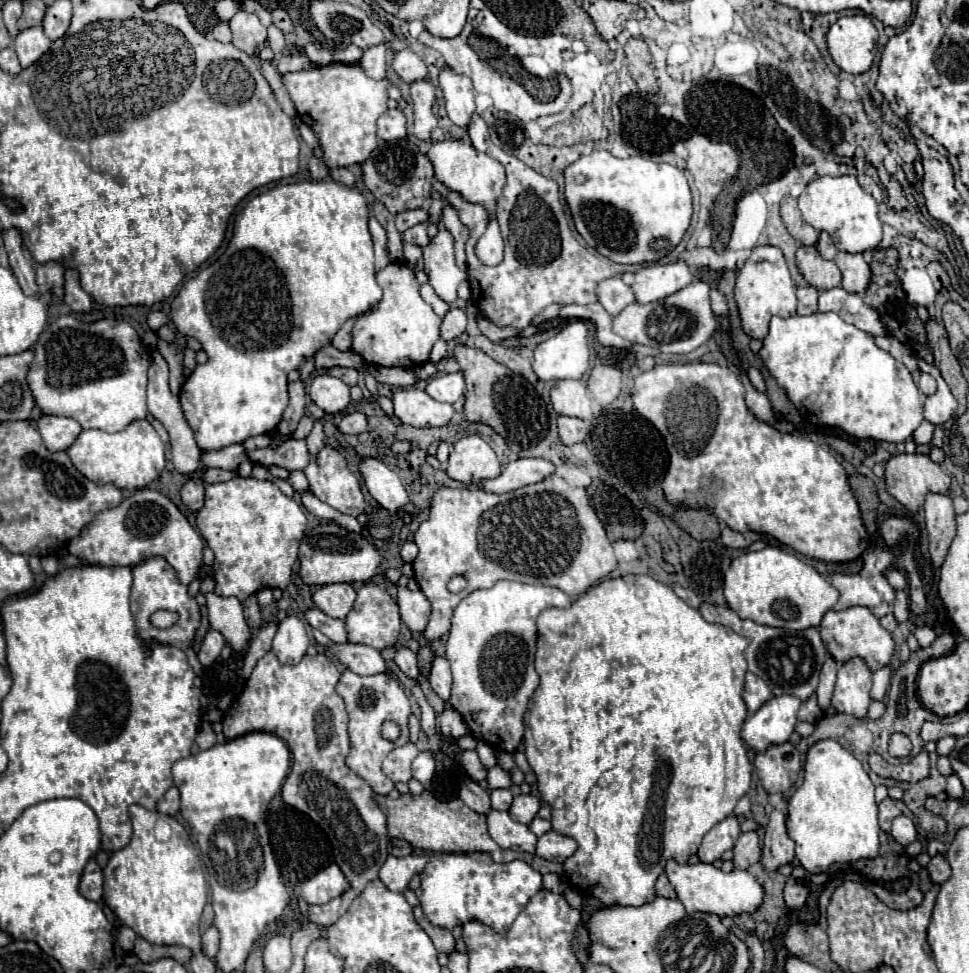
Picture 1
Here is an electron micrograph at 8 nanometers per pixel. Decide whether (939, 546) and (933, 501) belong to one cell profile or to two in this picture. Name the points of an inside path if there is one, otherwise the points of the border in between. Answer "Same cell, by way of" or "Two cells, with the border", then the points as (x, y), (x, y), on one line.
Same cell, by way of (947, 533)

